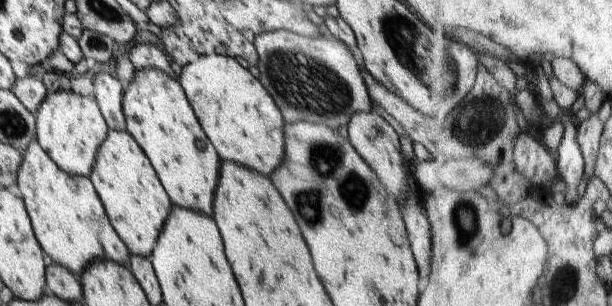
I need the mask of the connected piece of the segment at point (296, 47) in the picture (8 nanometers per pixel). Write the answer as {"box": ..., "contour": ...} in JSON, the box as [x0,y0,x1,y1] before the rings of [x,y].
{"box":[254,24,373,128],"contour":[[[321,24],[316,38],[283,29],[267,31],[254,38],[258,53],[259,80],[281,110],[289,124],[299,120],[327,124],[329,128],[341,128],[348,124],[355,112],[373,110],[367,94],[363,70],[351,48],[337,40],[328,28]]]}

